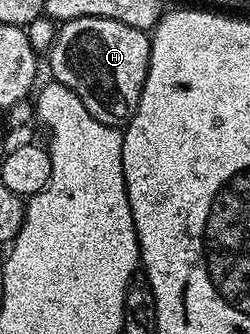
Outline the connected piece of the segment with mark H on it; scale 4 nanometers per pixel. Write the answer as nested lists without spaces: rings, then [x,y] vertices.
[[[80,17],[57,28],[58,36],[50,47],[50,71],[53,82],[68,85],[80,101],[96,117],[96,121],[104,121],[104,125],[125,128],[131,117],[138,111],[140,97],[144,89],[144,81],[150,68],[150,35],[140,29],[132,29],[132,25],[124,25],[120,21],[112,21],[104,17]]]

